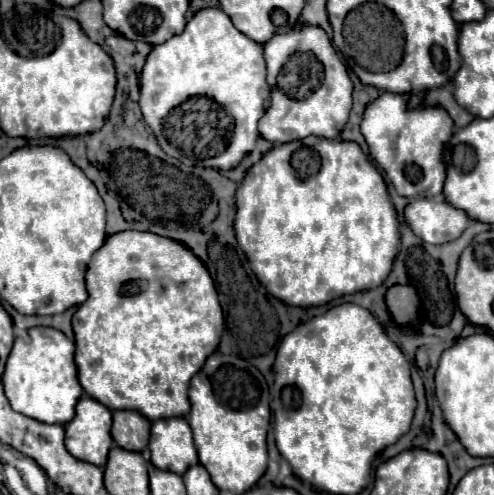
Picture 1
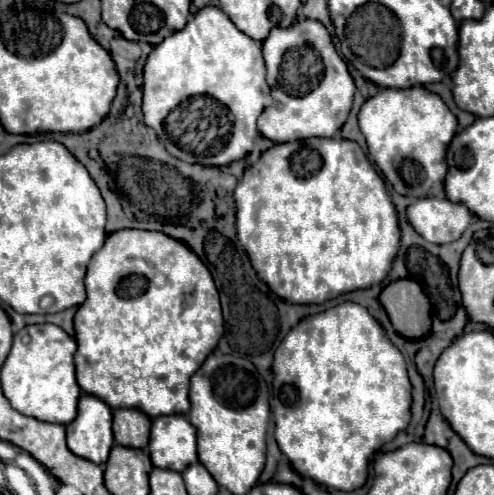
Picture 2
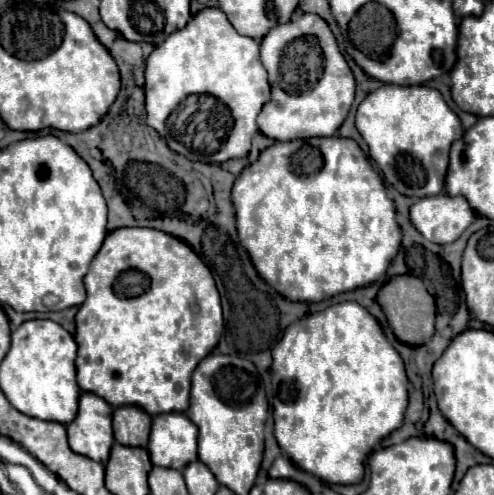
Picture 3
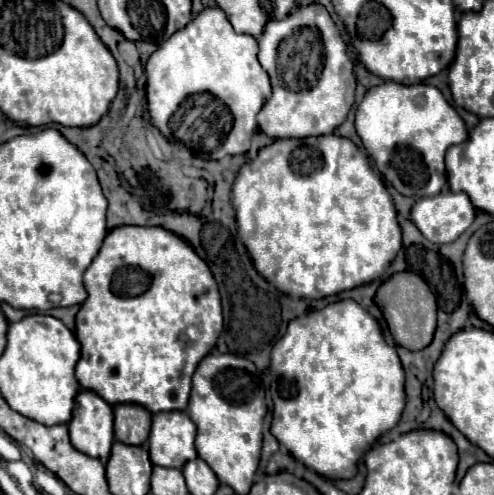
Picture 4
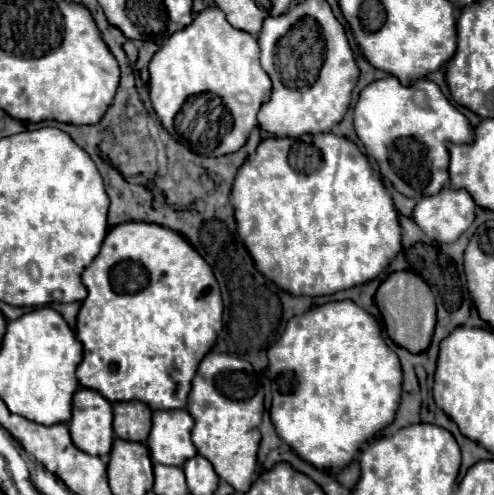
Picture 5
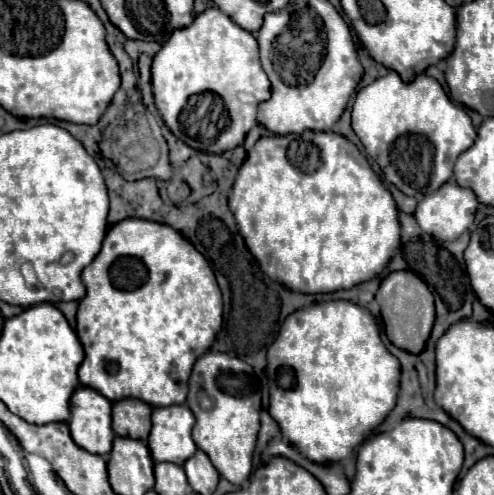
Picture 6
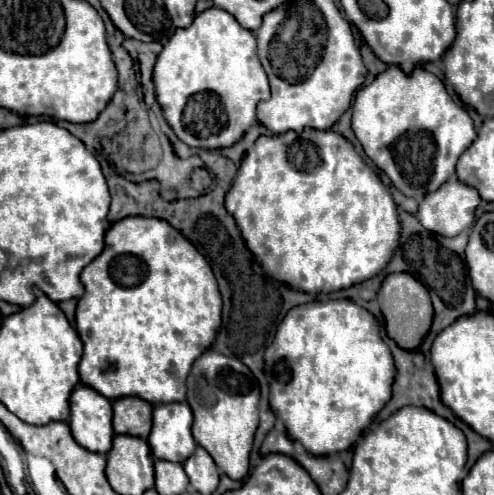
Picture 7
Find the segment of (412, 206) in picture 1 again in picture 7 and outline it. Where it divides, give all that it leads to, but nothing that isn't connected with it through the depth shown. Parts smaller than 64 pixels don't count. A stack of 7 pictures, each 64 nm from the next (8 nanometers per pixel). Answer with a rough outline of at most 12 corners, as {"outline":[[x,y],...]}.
{"outline":[[452,176],[416,218],[452,238],[472,226],[478,192]]}

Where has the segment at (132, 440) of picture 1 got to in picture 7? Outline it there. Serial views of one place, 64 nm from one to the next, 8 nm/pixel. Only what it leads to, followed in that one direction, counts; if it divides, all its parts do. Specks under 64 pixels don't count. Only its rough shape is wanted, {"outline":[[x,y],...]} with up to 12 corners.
{"outline":[[136,396],[114,400],[116,434],[148,438],[152,404]]}

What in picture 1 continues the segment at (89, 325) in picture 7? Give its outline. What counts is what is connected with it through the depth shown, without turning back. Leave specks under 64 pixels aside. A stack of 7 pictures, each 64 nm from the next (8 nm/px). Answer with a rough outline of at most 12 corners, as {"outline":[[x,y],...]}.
{"outline":[[118,232],[78,306],[78,380],[186,416],[224,314],[180,242]]}

